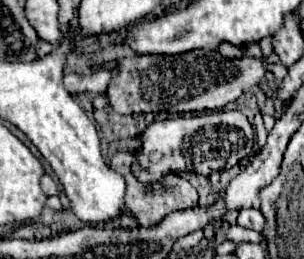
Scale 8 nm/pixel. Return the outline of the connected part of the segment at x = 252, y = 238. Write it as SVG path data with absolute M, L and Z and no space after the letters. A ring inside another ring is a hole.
M232 225L228 229L228 239L236 241L236 243L242 243L242 241L250 241L250 243L260 243L264 241L264 235L258 233L258 231L252 231L252 229L244 229L240 225Z

